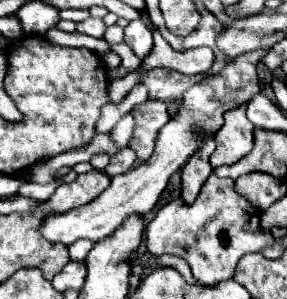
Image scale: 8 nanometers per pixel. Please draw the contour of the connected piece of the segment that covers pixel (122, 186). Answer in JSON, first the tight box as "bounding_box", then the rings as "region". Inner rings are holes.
{"bounding_box":[39,50,265,246],"region":[[[265,50],[245,52],[237,56],[231,64],[227,64],[219,74],[207,76],[199,84],[191,86],[183,95],[177,116],[161,128],[153,156],[141,166],[111,178],[109,188],[89,204],[77,206],[63,214],[53,212],[45,216],[39,226],[41,236],[47,238],[49,242],[61,242],[67,246],[73,244],[77,238],[89,238],[91,242],[99,242],[107,238],[111,232],[115,232],[131,214],[141,214],[141,216],[147,214],[157,204],[171,174],[177,172],[189,160],[189,156],[197,150],[197,146],[201,146],[201,136],[215,134],[223,126],[223,114],[227,110],[251,100],[259,92],[259,80],[255,68],[263,54]]]}

